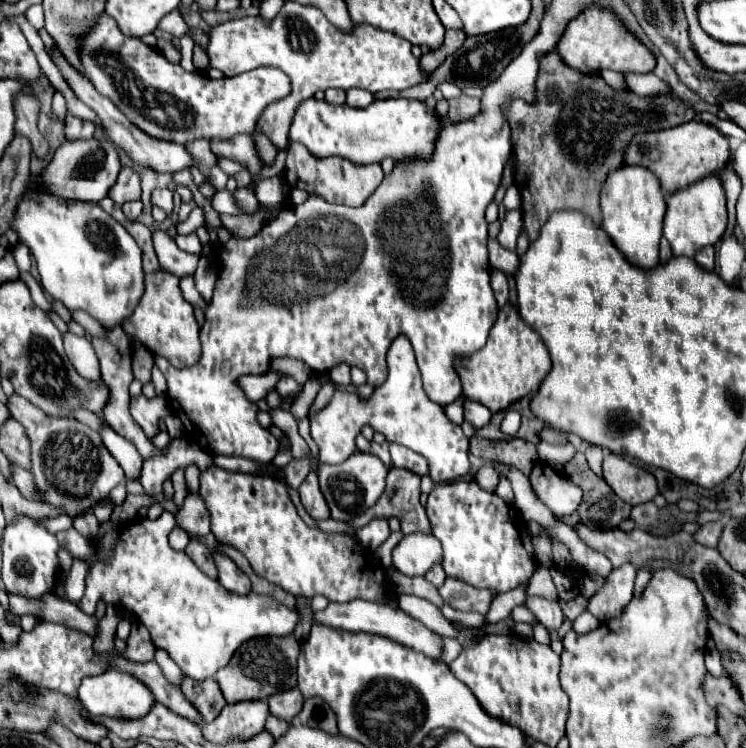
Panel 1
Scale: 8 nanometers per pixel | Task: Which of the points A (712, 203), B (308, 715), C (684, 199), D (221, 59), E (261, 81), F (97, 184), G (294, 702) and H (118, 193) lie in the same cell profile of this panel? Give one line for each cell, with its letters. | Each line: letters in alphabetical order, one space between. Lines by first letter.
A C
B
D
E
F
G
H

